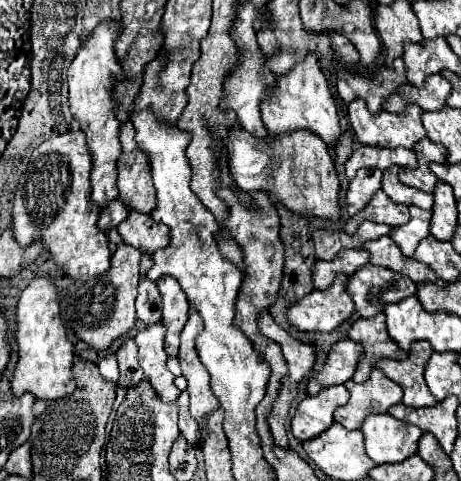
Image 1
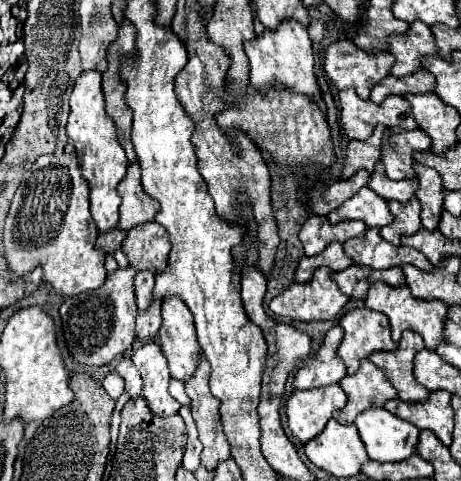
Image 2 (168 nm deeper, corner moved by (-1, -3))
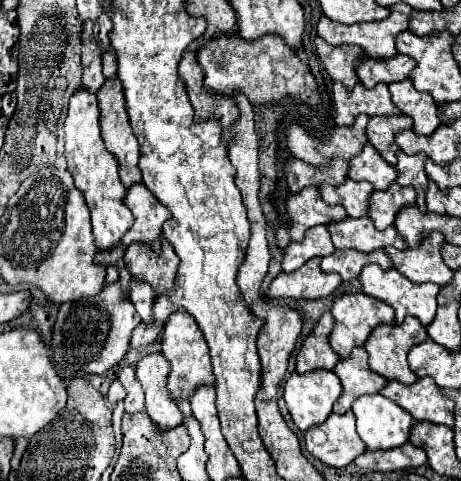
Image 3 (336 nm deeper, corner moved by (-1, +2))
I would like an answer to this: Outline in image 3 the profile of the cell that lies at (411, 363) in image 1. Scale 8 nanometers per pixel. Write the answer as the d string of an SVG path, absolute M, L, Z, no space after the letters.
M406 317L402 325L378 325L364 345L368 351L368 365L388 381L396 379L410 385L418 377L410 371L406 355L414 345L426 339L426 327L422 327L416 317Z

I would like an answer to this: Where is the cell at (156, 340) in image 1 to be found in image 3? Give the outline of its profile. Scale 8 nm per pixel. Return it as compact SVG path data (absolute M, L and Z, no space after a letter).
M160 353L146 355L136 365L136 377L146 391L146 413L160 431L174 429L182 425L184 419L178 405L174 403L174 399L170 399L166 391L168 373L170 365Z

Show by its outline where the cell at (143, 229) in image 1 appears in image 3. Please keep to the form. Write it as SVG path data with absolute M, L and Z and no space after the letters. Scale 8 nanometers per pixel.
M162 239L160 257L152 253L152 249L146 243L132 243L126 249L124 259L130 275L142 283L148 283L154 289L154 297L172 289L178 269L178 257L166 239Z

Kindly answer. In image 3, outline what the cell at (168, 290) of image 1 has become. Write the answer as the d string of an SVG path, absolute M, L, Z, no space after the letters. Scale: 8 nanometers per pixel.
M178 309L176 313L170 315L170 319L164 327L164 333L162 333L162 355L172 365L166 387L168 387L170 397L176 403L190 401L192 393L202 385L214 385L214 373L212 373L212 365L210 365L208 345L204 341L204 335L200 333L200 327L196 325L194 317L188 311Z

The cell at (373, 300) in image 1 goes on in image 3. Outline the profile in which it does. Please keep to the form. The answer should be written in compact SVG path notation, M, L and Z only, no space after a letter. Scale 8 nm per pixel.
M356 249L334 251L332 255L322 259L320 267L326 273L338 273L342 277L342 281L352 281L360 275L362 267L368 263L378 263L382 269L392 267L388 255L382 249L378 249L376 253L356 253Z

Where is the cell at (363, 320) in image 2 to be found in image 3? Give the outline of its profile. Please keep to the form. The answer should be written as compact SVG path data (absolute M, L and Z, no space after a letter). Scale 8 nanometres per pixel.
M350 293L350 295L342 295L338 299L332 301L332 317L334 317L334 327L330 333L330 345L332 349L340 355L340 357L348 357L350 351L354 347L362 347L364 341L368 339L368 335L372 333L374 327L378 327L380 323L394 323L394 309L384 303L384 301L376 301L374 297L368 297L364 293Z

